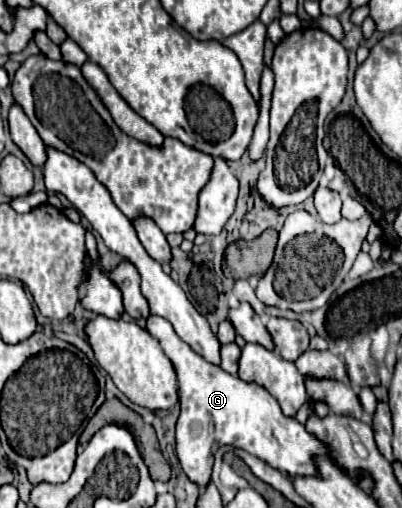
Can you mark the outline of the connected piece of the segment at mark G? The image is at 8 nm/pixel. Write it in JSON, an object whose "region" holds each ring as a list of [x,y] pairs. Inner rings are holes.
{"region":[[[151,315],[147,319],[147,331],[161,343],[165,355],[171,359],[177,379],[179,379],[179,403],[181,413],[177,419],[177,457],[185,475],[195,481],[201,489],[211,479],[211,463],[213,455],[221,445],[231,445],[243,449],[277,471],[295,475],[311,475],[317,477],[315,457],[329,459],[331,447],[311,435],[299,421],[293,417],[285,417],[277,399],[255,383],[245,383],[235,375],[225,373],[219,365],[205,361],[199,353],[195,353],[179,335],[173,331],[171,323],[163,317]]]}

